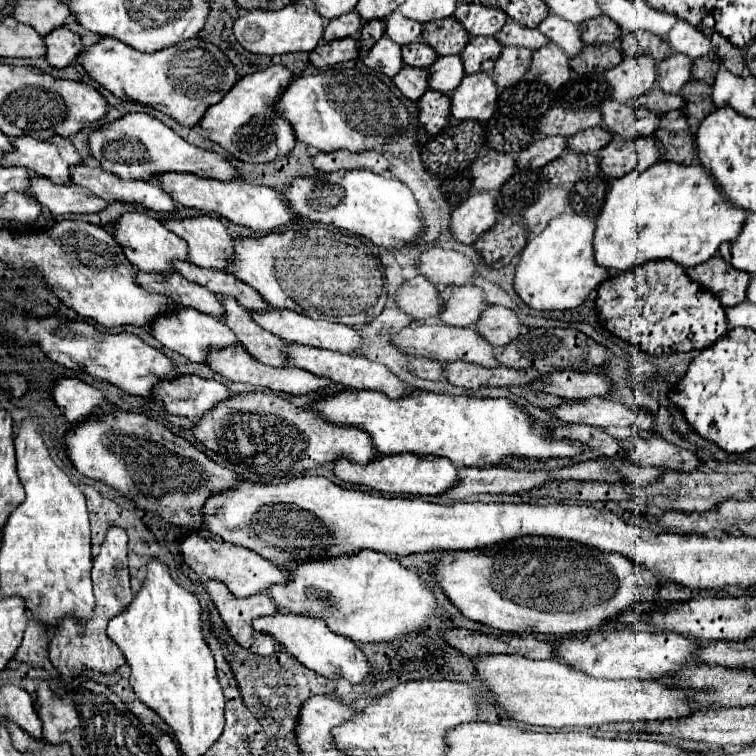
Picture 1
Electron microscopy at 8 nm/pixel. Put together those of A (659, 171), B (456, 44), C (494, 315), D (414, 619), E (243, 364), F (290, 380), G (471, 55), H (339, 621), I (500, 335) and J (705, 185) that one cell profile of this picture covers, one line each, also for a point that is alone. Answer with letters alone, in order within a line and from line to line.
A J
B
C I
D H
E F
G

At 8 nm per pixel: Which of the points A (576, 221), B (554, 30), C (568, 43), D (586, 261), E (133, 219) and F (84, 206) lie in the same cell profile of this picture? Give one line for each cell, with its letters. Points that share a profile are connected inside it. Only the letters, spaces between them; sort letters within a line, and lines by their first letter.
A D
B C
E
F

